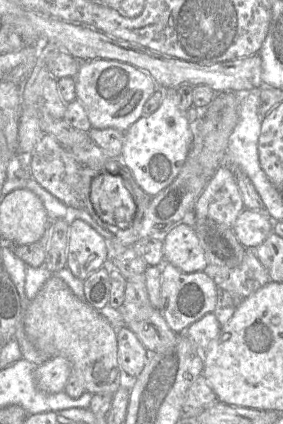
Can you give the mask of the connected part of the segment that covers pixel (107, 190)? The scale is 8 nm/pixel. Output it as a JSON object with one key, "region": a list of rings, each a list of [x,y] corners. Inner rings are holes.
{"region":[[[111,173],[96,176],[91,182],[90,200],[104,222],[120,229],[132,224],[137,206],[120,176]]]}

